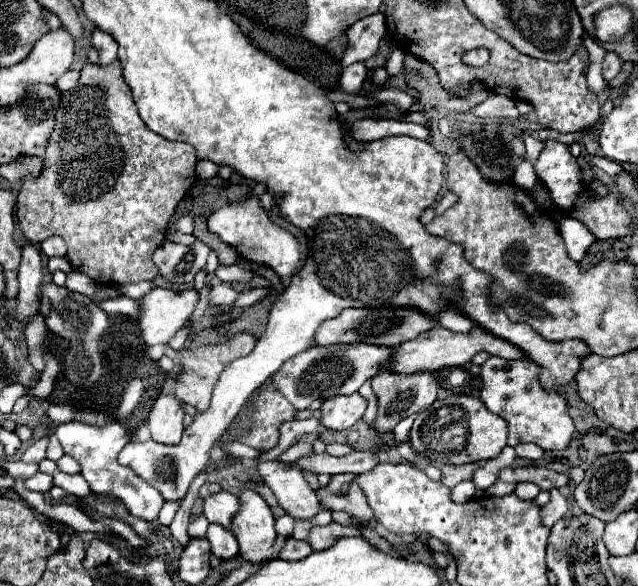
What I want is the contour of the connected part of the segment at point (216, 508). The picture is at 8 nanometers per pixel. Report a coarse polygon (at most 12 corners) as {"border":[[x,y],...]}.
{"border":[[229,491],[203,499],[209,523],[231,527],[239,499]]}

